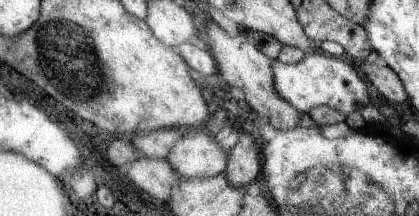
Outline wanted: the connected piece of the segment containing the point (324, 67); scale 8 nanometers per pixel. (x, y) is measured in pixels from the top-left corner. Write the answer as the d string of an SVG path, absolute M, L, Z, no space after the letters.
M319 51L319 53L306 55L295 65L285 64L275 59L272 63L274 86L287 103L302 113L308 113L310 109L319 105L327 105L331 109L342 111L346 116L359 113L365 105L371 103L369 87L359 77L355 67L343 63L343 58Z

